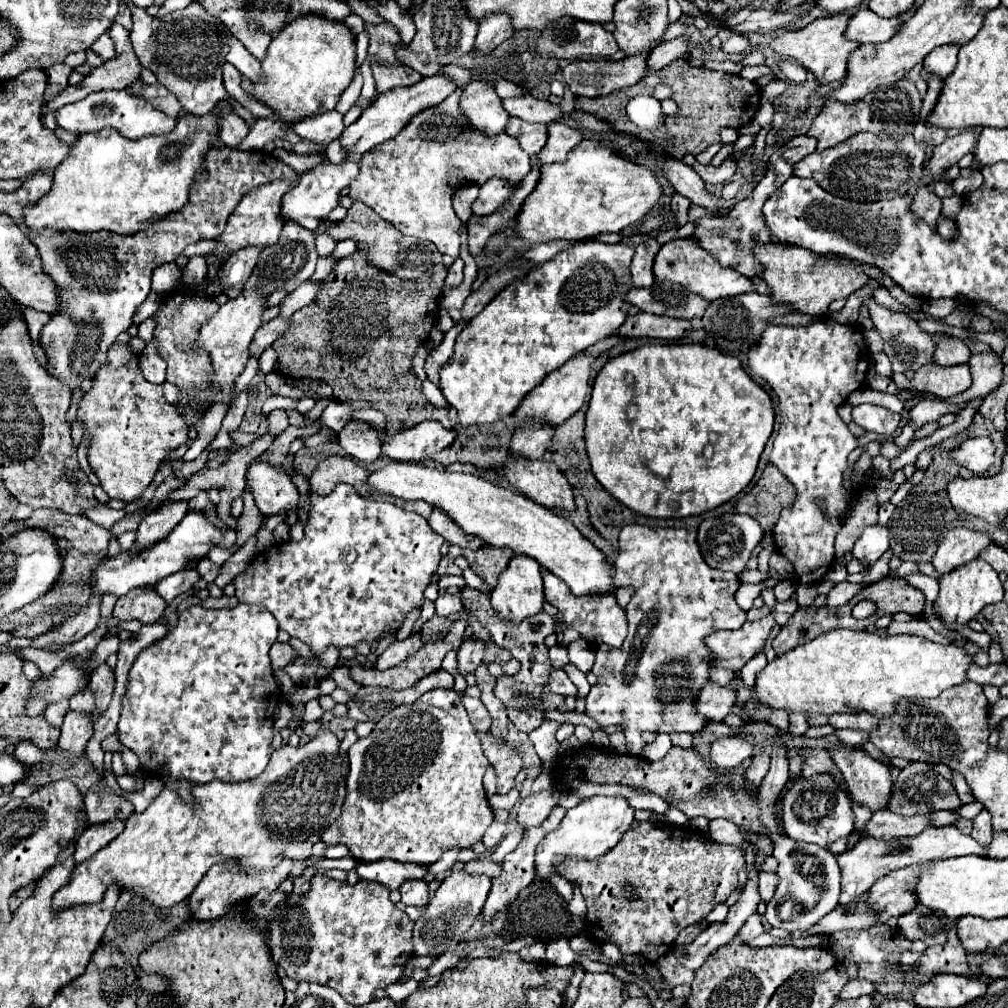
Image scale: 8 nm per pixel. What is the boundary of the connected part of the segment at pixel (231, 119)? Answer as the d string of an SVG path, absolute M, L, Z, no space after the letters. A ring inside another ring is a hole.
M233 109L227 113L221 113L219 117L221 117L219 137L223 143L241 143L247 137L249 127Z

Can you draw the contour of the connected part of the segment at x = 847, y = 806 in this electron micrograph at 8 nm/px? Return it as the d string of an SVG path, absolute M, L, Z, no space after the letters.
M813 775L797 777L791 781L787 793L783 795L783 831L793 841L829 845L841 837L849 837L853 831L853 809L847 789L841 785L841 779L833 775Z

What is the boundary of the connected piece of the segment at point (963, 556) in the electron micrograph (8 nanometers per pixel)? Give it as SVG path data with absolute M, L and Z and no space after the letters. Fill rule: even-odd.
M965 527L951 529L947 537L941 541L931 565L935 567L937 575L945 575L953 569L959 569L967 563L971 563L985 545L989 545L991 539L987 533L975 533Z

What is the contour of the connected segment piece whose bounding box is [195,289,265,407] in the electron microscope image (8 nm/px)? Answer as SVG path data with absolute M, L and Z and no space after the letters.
M257 289L241 291L237 299L229 299L205 325L201 325L195 345L209 353L211 357L211 393L215 403L233 405L233 387L237 377L243 373L249 359L249 343L255 331L261 327L261 313L265 311L265 297L259 297Z

